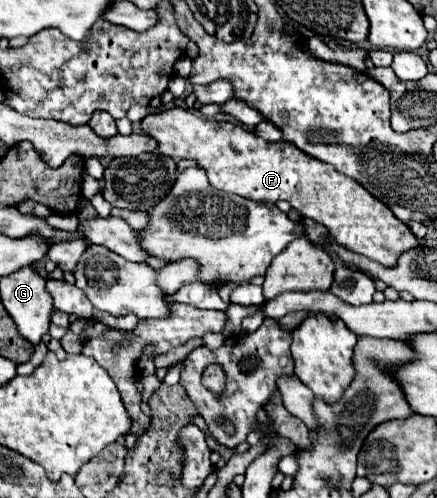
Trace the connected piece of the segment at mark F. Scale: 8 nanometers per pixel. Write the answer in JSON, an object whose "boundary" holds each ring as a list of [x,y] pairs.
{"boundary":[[[183,107],[145,115],[141,119],[141,129],[159,143],[161,155],[173,157],[175,161],[197,161],[197,165],[205,169],[209,183],[215,189],[253,201],[287,201],[303,217],[325,225],[335,243],[385,267],[393,267],[397,255],[405,249],[417,247],[417,237],[403,221],[393,217],[385,203],[357,185],[357,181],[351,177],[339,175],[331,165],[301,153],[287,141],[269,143],[241,125],[201,119]]]}

